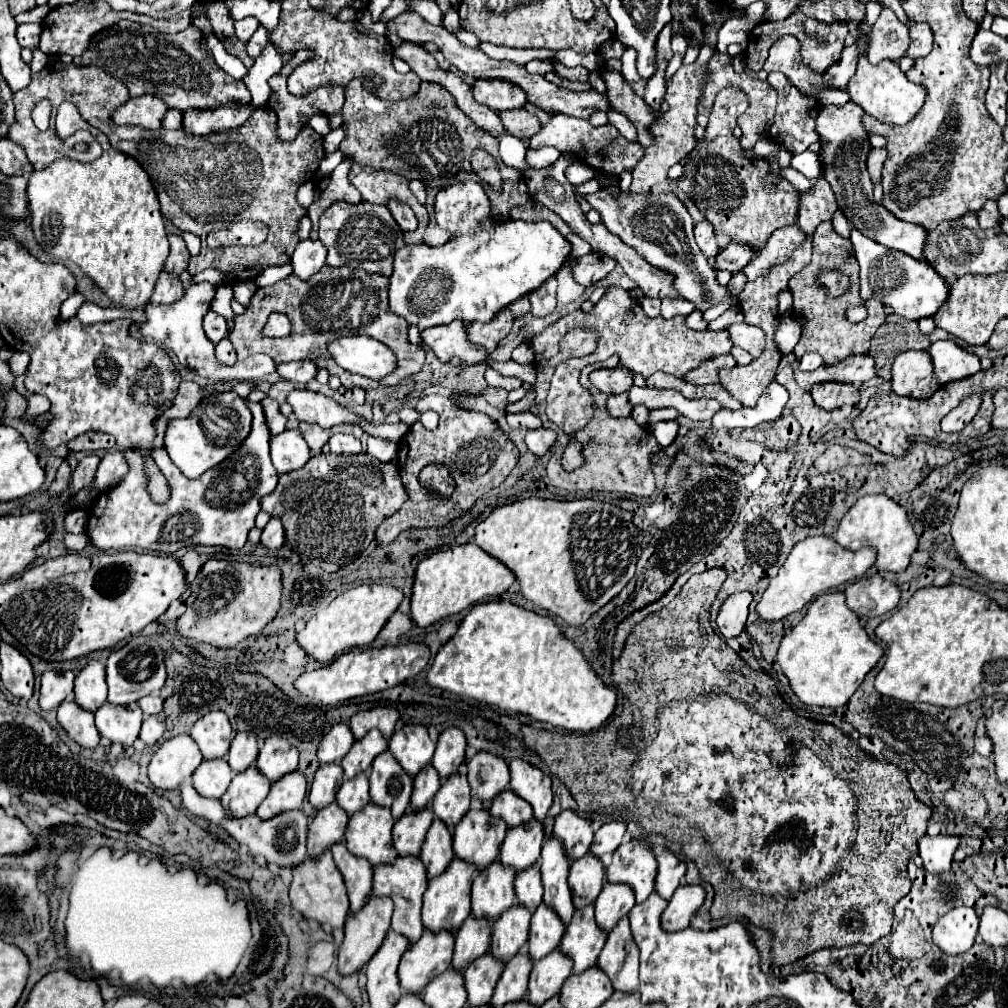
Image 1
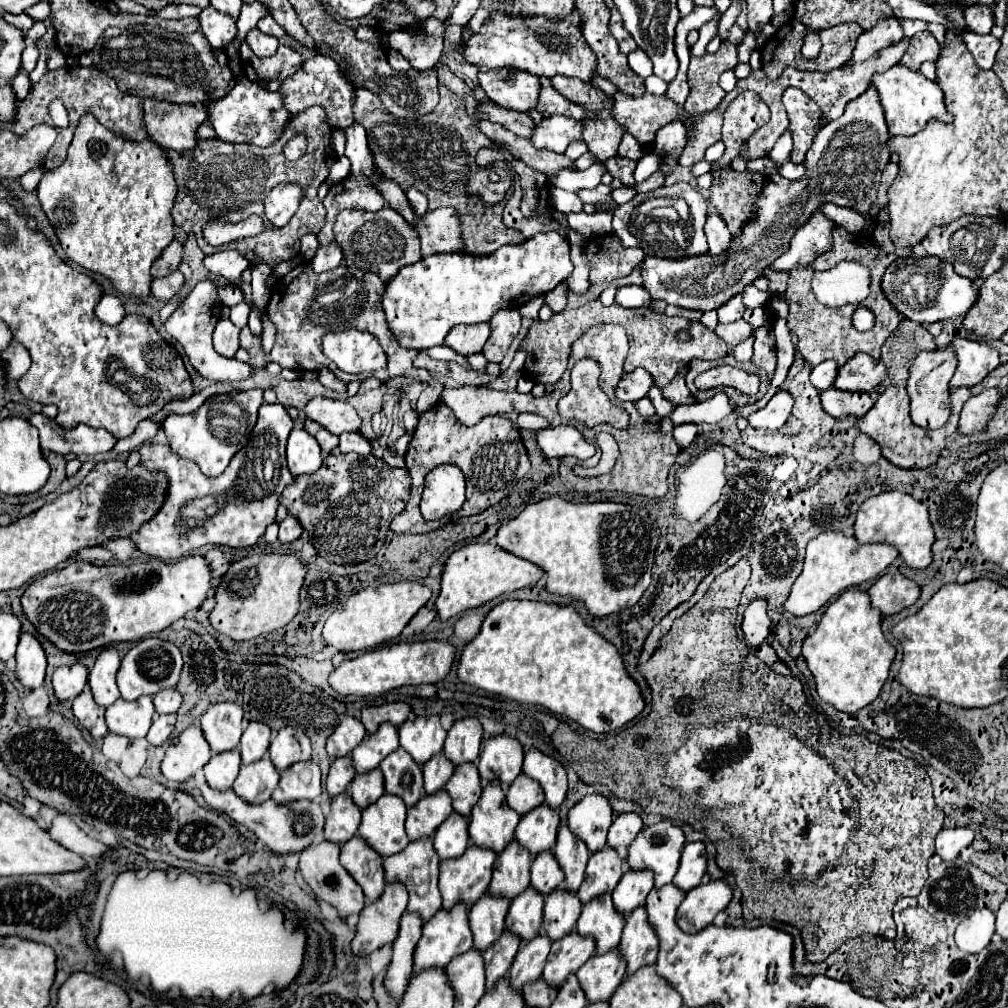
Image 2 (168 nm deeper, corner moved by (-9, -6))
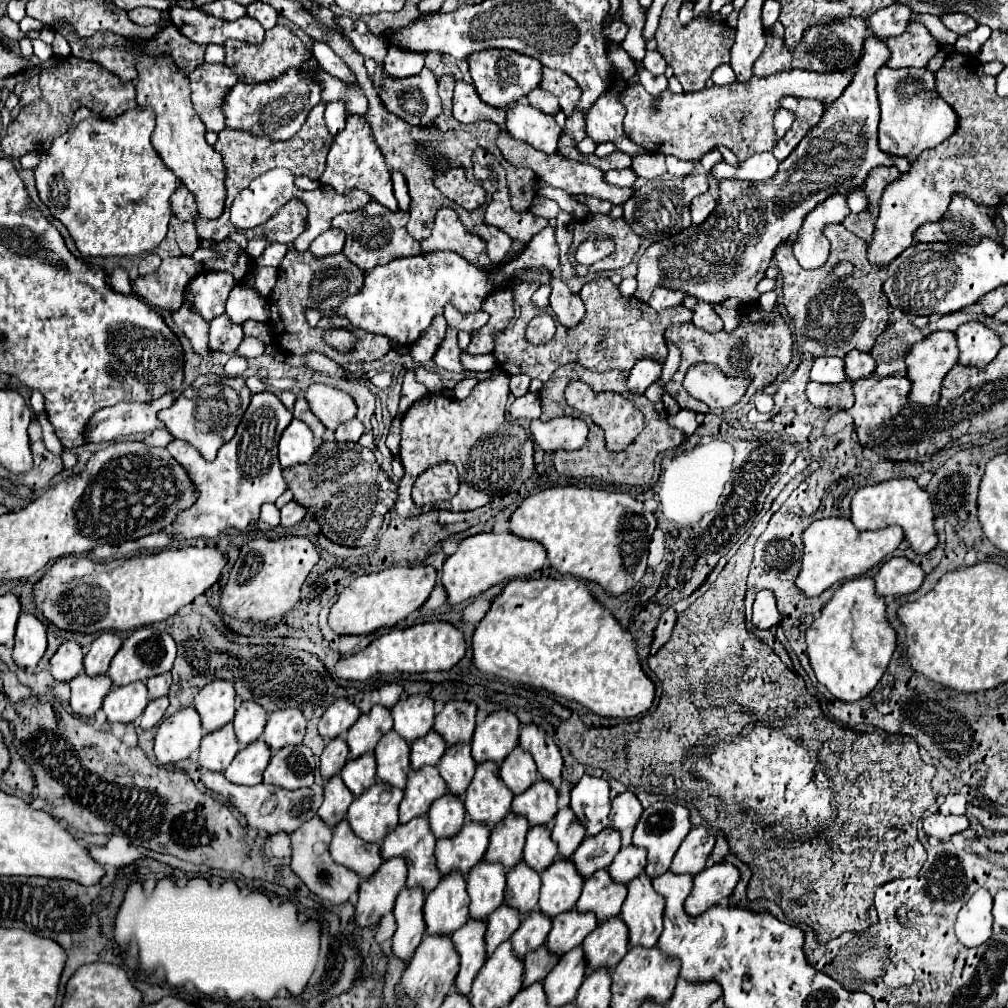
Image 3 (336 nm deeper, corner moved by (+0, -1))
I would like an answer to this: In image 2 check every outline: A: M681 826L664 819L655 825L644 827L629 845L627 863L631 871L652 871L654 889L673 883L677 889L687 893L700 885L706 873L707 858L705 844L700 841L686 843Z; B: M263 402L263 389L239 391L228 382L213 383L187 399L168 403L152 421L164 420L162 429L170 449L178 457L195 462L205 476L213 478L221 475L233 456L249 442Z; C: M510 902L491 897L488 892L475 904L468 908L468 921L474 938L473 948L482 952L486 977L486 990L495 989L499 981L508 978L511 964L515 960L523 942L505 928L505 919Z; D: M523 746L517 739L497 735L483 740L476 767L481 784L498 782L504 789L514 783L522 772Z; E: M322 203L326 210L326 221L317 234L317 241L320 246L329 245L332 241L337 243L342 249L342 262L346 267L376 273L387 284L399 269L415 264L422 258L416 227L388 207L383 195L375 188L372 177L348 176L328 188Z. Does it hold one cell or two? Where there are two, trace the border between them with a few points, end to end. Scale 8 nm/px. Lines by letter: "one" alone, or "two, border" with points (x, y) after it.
A: two, border (686, 843), (680, 853), (676, 872), (672, 876), (672, 882)
B: two, border (240, 391), (216, 393), (208, 397), (193, 412), (183, 414), (169, 413), (163, 419)
C: two, border (506, 930), (494, 942), (482, 952)
D: one
E: two, border (386, 205), (373, 211), (361, 208), (340, 211), (331, 227), (330, 237), (333, 240)

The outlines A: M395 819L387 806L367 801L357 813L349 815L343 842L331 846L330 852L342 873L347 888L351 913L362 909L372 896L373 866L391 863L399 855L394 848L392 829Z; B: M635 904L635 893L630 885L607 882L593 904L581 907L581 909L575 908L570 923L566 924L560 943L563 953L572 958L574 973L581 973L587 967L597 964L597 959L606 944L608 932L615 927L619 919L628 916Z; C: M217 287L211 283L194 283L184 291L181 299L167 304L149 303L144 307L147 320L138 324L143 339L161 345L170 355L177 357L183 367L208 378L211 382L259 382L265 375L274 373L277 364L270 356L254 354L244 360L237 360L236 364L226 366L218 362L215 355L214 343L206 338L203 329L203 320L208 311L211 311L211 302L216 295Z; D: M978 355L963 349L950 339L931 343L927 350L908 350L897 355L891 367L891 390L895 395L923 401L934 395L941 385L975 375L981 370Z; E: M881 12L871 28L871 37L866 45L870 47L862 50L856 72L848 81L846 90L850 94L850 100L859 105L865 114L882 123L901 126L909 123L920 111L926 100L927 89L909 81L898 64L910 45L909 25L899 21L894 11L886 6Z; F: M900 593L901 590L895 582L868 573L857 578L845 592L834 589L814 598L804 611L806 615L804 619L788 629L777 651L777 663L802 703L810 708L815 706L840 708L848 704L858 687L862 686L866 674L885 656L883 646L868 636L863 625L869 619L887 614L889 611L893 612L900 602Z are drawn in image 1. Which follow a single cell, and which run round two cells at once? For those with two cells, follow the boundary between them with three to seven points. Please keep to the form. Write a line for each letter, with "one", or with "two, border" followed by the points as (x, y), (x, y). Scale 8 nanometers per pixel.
A: two, border (344, 841), (345, 846), (351, 852), (365, 857), (373, 865)
B: two, border (593, 903), (595, 921), (607, 932)
C: one
D: two, border (928, 350), (934, 375), (941, 384)
E: two, border (865, 50), (866, 58), (873, 64), (885, 59), (898, 61)
F: two, border (845, 592), (844, 596), (847, 606), (863, 624)

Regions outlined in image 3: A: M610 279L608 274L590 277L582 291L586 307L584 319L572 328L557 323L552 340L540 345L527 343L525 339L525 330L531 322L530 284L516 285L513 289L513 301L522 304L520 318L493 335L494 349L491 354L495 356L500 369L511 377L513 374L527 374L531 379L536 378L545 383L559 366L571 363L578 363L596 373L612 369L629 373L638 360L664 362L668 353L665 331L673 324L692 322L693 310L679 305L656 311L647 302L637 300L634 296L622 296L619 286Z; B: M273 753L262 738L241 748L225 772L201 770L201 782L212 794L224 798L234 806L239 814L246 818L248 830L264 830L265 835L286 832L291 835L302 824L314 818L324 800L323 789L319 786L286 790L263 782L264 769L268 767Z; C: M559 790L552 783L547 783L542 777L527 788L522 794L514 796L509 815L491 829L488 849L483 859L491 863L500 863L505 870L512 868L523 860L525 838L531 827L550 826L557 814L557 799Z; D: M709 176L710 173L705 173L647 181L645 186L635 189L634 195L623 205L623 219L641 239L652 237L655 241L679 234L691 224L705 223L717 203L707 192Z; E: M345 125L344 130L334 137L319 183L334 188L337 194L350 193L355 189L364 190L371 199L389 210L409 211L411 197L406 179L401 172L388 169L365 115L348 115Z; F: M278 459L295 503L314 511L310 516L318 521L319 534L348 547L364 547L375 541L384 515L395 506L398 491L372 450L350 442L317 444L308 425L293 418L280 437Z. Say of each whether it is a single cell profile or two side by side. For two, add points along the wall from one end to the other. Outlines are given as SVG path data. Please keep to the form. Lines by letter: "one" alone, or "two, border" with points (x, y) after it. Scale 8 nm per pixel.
A: one
B: two, border (223, 772), (230, 781), (238, 784), (254, 785), (262, 781)
C: two, border (511, 811), (520, 814), (531, 826)
D: two, border (706, 192), (697, 195), (689, 203), (689, 216), (692, 223)
E: two, border (391, 169), (392, 190), (399, 208)
F: two, border (318, 444), (316, 450), (304, 463), (298, 463), (283, 469)

